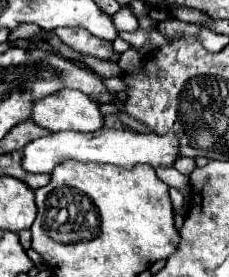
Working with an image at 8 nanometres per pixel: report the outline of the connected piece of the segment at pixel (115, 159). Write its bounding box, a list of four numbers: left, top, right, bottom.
[22,129,180,173]

